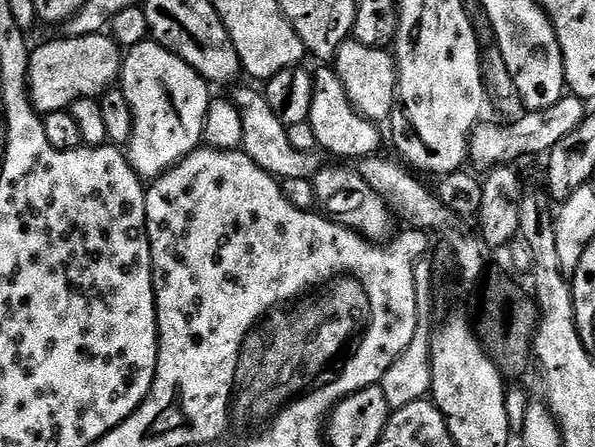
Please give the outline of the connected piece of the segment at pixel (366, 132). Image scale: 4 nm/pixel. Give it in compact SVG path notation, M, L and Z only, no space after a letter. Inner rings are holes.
M322 65L318 76L312 79L312 94L308 99L308 131L314 139L323 147L323 152L331 151L339 155L342 161L359 161L366 156L377 156L382 151L382 131L377 122L366 118L353 103L346 86L338 78L329 66ZM314 91L314 95L313 95ZM352 159L352 160L348 160Z

